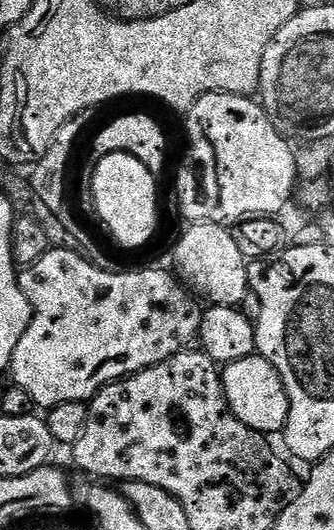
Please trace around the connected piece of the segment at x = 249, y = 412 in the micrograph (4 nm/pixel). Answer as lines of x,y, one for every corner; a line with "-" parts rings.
252,355
245,359
237,359
222,366
221,376
225,399
233,415
241,419
245,427
264,435
282,434
289,419
289,395
285,391
285,383
281,375
265,358

